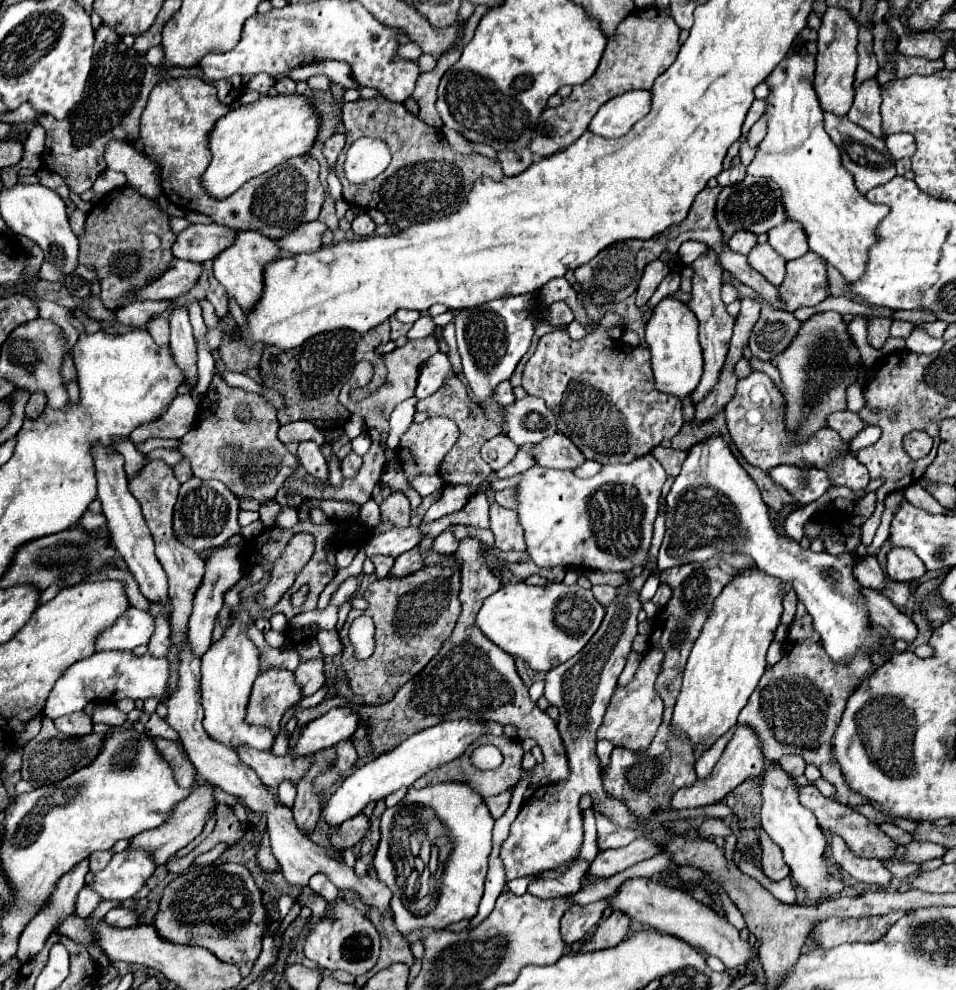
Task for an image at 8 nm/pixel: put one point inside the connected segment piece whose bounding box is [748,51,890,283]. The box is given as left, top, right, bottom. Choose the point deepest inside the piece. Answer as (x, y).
(817, 191)

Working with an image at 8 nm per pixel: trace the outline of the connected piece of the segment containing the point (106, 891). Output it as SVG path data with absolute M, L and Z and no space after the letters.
M126 849L116 853L104 871L94 875L90 889L96 891L102 899L126 901L144 887L154 869L156 865L152 865L152 859L148 859L144 851Z

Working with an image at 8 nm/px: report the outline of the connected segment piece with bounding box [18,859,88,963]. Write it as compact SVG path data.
M88 859L78 863L72 871L68 871L58 883L52 895L48 897L44 909L28 923L28 927L20 935L18 943L18 957L22 963L36 957L46 939L58 931L58 927L74 913L76 909L76 897L80 889L86 885L84 875L88 871Z

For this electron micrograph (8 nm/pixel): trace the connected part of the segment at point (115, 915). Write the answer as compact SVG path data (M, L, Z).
M118 907L118 909L110 909L104 917L104 921L110 925L110 927L120 927L120 929L126 929L126 927L136 927L138 923L138 913L132 911L132 909L126 909L126 907Z

